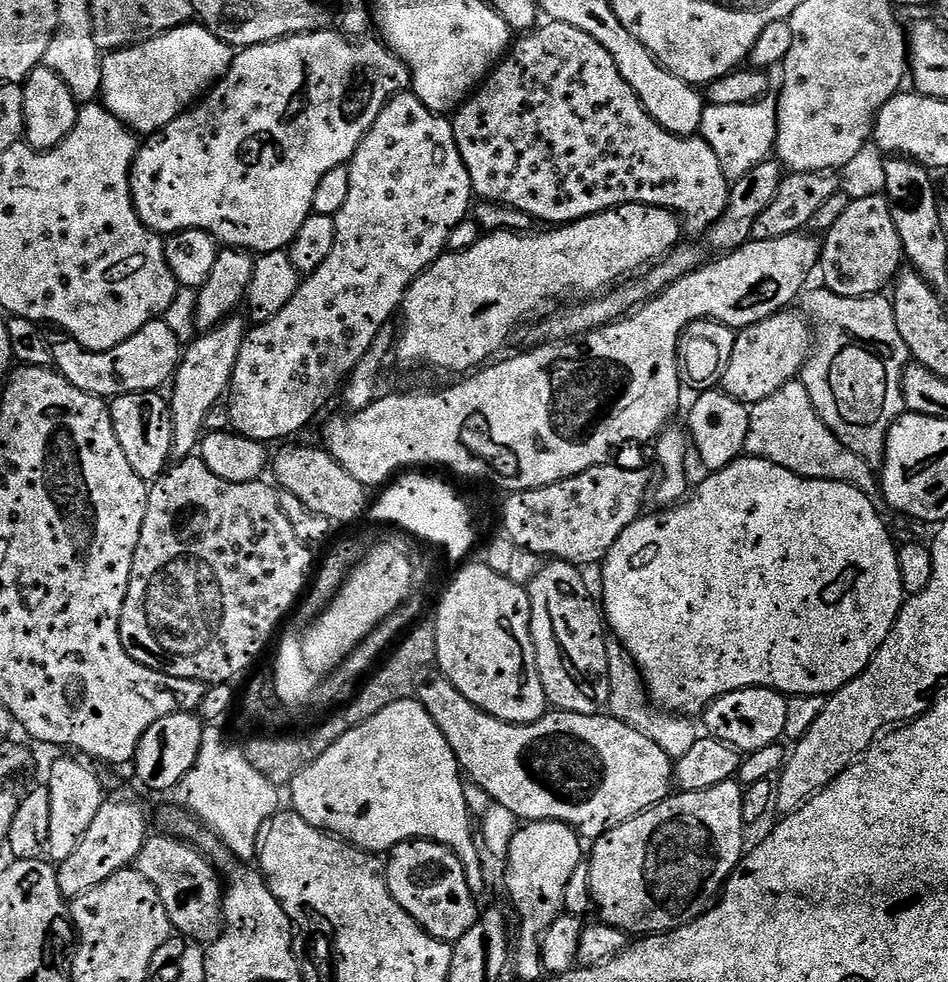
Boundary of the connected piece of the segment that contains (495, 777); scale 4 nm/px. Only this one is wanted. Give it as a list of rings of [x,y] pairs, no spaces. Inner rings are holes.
[[[436,674],[433,680],[428,679],[429,678],[421,679],[420,685],[416,687],[415,699],[419,700],[421,706],[427,710],[430,714],[430,718],[434,718],[434,722],[438,726],[438,730],[442,730],[446,742],[450,742],[450,746],[454,750],[456,761],[460,764],[463,775],[467,777],[471,783],[473,780],[474,783],[481,784],[481,786],[484,787],[485,794],[489,796],[487,799],[491,801],[491,803],[506,806],[506,810],[510,810],[521,822],[553,820],[554,822],[569,824],[572,828],[578,830],[579,835],[583,837],[585,841],[594,842],[602,834],[609,832],[614,826],[618,826],[622,822],[626,822],[630,818],[642,814],[647,808],[652,808],[656,804],[661,804],[664,800],[668,799],[670,793],[673,791],[674,761],[672,757],[667,756],[662,750],[662,746],[658,746],[658,742],[654,742],[645,732],[640,732],[636,728],[631,728],[629,724],[617,720],[616,717],[611,714],[587,716],[586,714],[570,714],[569,712],[552,710],[533,724],[507,724],[498,718],[494,718],[490,714],[486,714],[478,706],[474,706],[474,702],[467,700],[443,674]]]

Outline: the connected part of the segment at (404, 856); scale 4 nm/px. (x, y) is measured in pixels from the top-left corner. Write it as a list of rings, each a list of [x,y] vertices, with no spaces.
[[[408,840],[393,848],[386,860],[390,894],[434,938],[455,942],[474,926],[478,915],[477,897],[466,882],[460,859],[446,846],[433,840]]]

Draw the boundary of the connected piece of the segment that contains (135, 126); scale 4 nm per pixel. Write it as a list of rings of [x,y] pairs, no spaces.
[[[199,22],[183,24],[141,44],[131,44],[129,48],[120,48],[116,52],[107,53],[100,61],[102,103],[110,114],[114,114],[127,128],[131,128],[137,134],[161,132],[170,122],[174,122],[174,118],[188,111],[215,88],[216,83],[230,70],[233,55],[232,45],[215,36],[203,24]]]

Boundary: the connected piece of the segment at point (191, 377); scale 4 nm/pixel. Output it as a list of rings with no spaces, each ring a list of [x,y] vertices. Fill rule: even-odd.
[[[233,314],[218,327],[197,335],[196,339],[183,349],[180,364],[170,384],[174,422],[173,461],[184,460],[199,449],[200,441],[206,432],[206,414],[210,414],[210,410],[214,410],[214,406],[225,399],[226,393],[232,387],[234,366],[238,362],[245,335],[243,318],[240,314]]]

